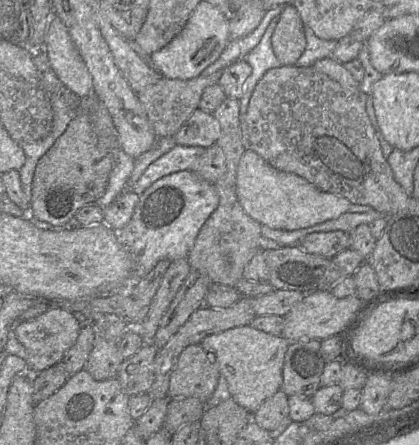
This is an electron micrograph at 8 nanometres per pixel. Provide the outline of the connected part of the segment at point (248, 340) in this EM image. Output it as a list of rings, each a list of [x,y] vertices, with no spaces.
[[[247,324],[210,334],[200,344],[215,356],[220,375],[227,381],[232,398],[252,415],[266,399],[281,389],[284,358],[289,346],[289,341],[282,335],[268,334]]]

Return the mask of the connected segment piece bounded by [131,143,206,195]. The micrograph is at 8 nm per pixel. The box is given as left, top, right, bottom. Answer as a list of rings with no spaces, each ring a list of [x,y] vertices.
[[[175,144],[169,151],[153,161],[133,184],[132,191],[142,194],[159,178],[182,170],[195,170],[197,160],[205,152],[202,146]]]

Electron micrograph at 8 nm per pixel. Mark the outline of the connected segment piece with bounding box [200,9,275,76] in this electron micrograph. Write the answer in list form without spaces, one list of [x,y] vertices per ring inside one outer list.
[[[275,9],[266,11],[258,26],[248,35],[230,39],[227,46],[211,65],[201,72],[201,76],[209,76],[218,70],[223,70],[232,63],[245,59],[245,56],[259,43],[271,19],[275,15]]]

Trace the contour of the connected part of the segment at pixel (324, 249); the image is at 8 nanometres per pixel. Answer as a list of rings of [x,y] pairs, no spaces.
[[[341,230],[312,232],[304,236],[298,246],[310,254],[332,258],[350,247],[350,234]]]

